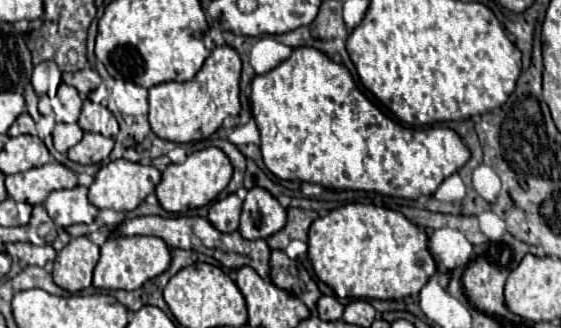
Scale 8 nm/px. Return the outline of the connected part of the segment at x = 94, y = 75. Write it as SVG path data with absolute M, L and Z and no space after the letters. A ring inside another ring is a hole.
M81 69L81 71L75 71L75 73L63 73L63 81L71 87L75 87L81 97L89 95L93 89L99 87L101 83L101 77L95 69Z

